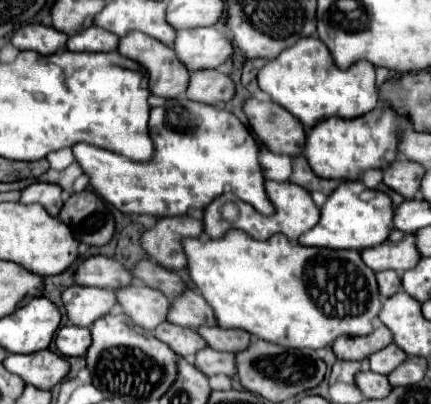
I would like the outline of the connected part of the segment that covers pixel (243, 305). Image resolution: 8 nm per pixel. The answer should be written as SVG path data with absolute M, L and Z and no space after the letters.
M228 230L222 238L212 240L208 236L200 236L200 238L184 238L182 240L182 248L184 254L188 258L188 274L190 280L196 284L198 292L208 300L210 308L214 310L216 322L220 328L240 328L250 332L252 336L258 336L266 342L274 342L274 344L282 344L284 348L324 348L330 346L338 336L364 336L368 332L372 332L372 328L378 322L378 312L382 308L382 296L378 292L378 284L374 278L374 272L362 262L360 252L358 250L330 250L330 248L308 248L308 246L300 246L300 244L292 244L286 236L282 234L274 234L268 240L254 240L250 238L246 232L242 230Z

